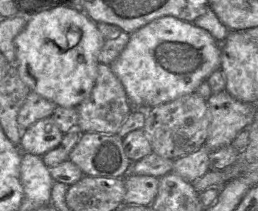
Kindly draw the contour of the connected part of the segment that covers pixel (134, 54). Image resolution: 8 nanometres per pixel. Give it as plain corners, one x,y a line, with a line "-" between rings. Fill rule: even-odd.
164,16
131,33
126,47
109,67
124,86
130,104
151,109
196,92
202,82
221,68
221,44
193,23

